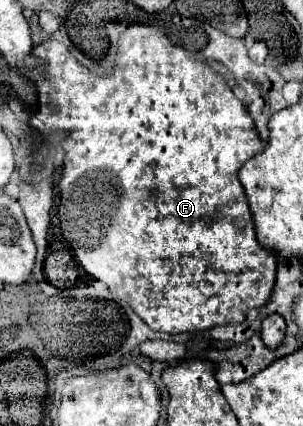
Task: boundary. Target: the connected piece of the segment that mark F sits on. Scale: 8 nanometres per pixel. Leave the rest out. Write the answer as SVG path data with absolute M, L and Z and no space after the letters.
M129 25L129 27L125 29L125 33L123 33L121 39L119 39L117 69L115 69L109 77L97 77L97 75L89 73L83 65L79 65L79 61L69 53L69 49L67 49L63 43L55 41L55 39L47 39L47 41L43 41L41 45L37 45L35 51L33 51L33 55L39 55L39 57L47 59L47 65L45 65L41 71L39 71L39 69L33 71L33 75L31 75L31 81L35 81L37 91L39 91L39 111L31 117L29 123L31 123L39 133L43 133L43 135L51 135L51 133L59 133L59 131L67 133L67 137L63 139L65 163L63 163L63 173L61 173L61 179L59 179L59 193L61 193L61 201L59 201L59 217L61 217L61 231L63 231L63 237L65 237L67 243L71 245L71 249L73 249L73 253L75 253L75 259L85 267L85 271L91 273L95 279L103 281L103 283L109 287L109 291L111 291L113 295L117 295L117 297L121 297L123 301L127 301L129 307L131 307L131 309L133 309L133 311L135 311L135 313L137 313L137 315L139 315L139 317L141 317L153 331L163 331L163 333L185 333L185 331L193 331L193 333L195 333L195 331L205 331L205 329L211 329L211 327L217 327L217 325L243 323L245 317L247 317L247 311L249 311L249 309L259 309L259 307L263 307L263 305L267 303L267 299L271 297L271 291L273 291L273 285L275 285L277 259L275 259L275 255L269 255L267 249L261 249L261 245L257 245L257 237L255 237L255 229L253 229L253 223L251 223L249 205L247 205L247 201L245 201L245 193L243 193L241 183L239 183L239 179L237 179L237 171L239 171L239 167L241 167L247 159L251 159L253 155L257 155L259 151L263 151L263 143L261 143L261 139L259 139L259 135L257 135L257 131L255 131L255 123L253 123L251 115L245 111L243 103L233 95L233 91L225 85L223 77L217 75L211 67L207 67L207 65L199 59L199 53L193 53L193 51L187 51L187 49L183 49L183 47L175 47L175 45L171 45L169 39L167 39L161 31L157 31L155 27L149 27L149 25Z

